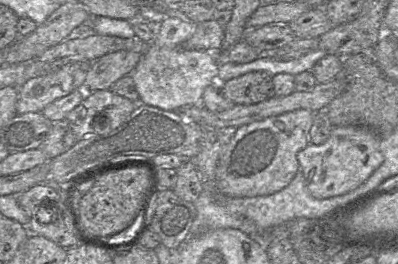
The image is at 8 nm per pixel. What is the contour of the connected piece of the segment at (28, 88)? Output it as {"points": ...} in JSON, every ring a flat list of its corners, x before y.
{"points":[[72,62,26,81,18,88,16,113,41,112,51,102,83,89,92,62]]}

